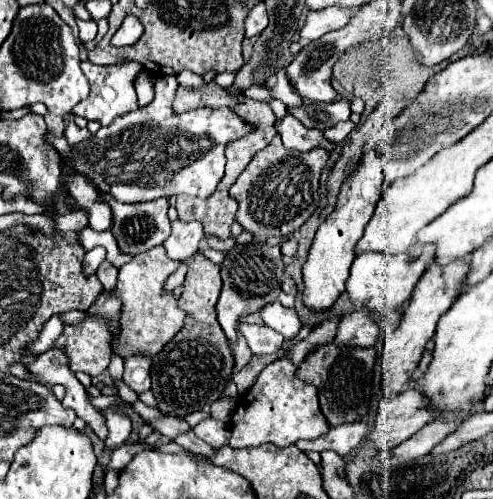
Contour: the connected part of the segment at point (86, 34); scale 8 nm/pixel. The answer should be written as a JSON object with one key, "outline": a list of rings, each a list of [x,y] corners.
{"outline":[[[78,19],[78,27],[80,27],[80,41],[88,43],[96,37],[96,23],[94,21],[80,21]]]}

